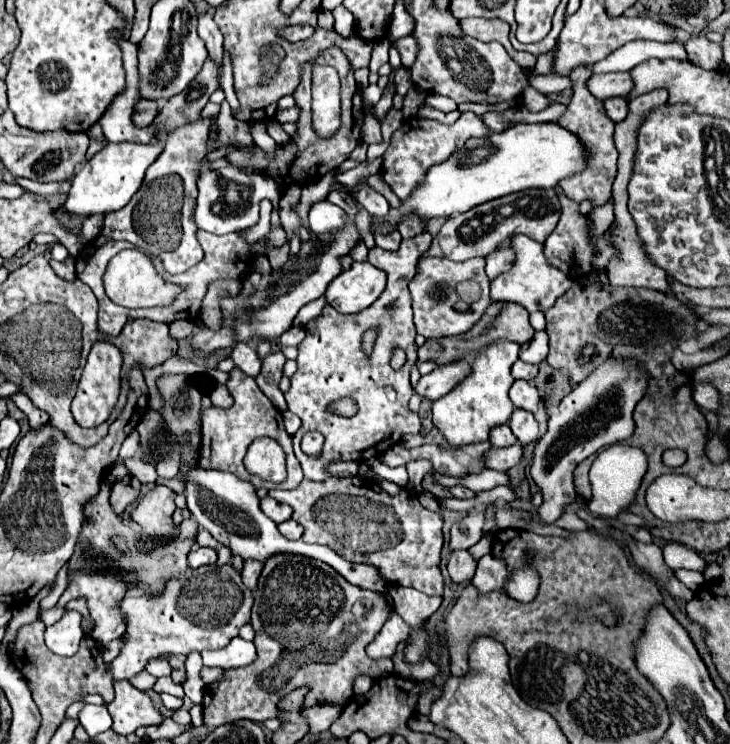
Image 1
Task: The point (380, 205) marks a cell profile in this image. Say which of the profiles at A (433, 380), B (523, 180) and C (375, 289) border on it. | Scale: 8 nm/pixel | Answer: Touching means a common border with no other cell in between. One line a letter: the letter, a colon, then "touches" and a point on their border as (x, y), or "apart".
A: apart
B: touches (385, 213)
C: apart

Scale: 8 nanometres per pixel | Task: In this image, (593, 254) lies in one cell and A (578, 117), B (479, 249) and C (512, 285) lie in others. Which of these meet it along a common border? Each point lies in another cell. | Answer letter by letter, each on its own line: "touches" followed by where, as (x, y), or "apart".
A: touches (567, 195)
B: touches (558, 217)
C: touches (557, 267)

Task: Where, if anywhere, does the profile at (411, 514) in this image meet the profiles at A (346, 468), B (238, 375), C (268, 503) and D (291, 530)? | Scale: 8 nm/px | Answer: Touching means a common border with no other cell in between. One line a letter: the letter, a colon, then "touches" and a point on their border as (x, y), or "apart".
A: touches (344, 476)
B: touches (289, 489)
C: touches (282, 502)
D: touches (300, 525)

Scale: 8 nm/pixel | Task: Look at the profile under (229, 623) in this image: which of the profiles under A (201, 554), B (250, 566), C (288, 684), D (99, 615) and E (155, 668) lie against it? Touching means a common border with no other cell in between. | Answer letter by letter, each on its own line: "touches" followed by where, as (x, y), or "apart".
A: touches (202, 565)
B: touches (243, 583)
C: touches (252, 606)
D: touches (122, 615)
E: touches (149, 660)

